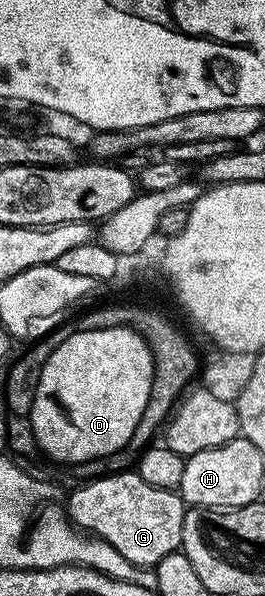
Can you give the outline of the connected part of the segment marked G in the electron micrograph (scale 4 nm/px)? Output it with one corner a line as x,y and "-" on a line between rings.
116,472
84,483
65,502
67,517
80,531
105,540
125,560
148,568
182,547
185,503
176,491
153,488
138,472

